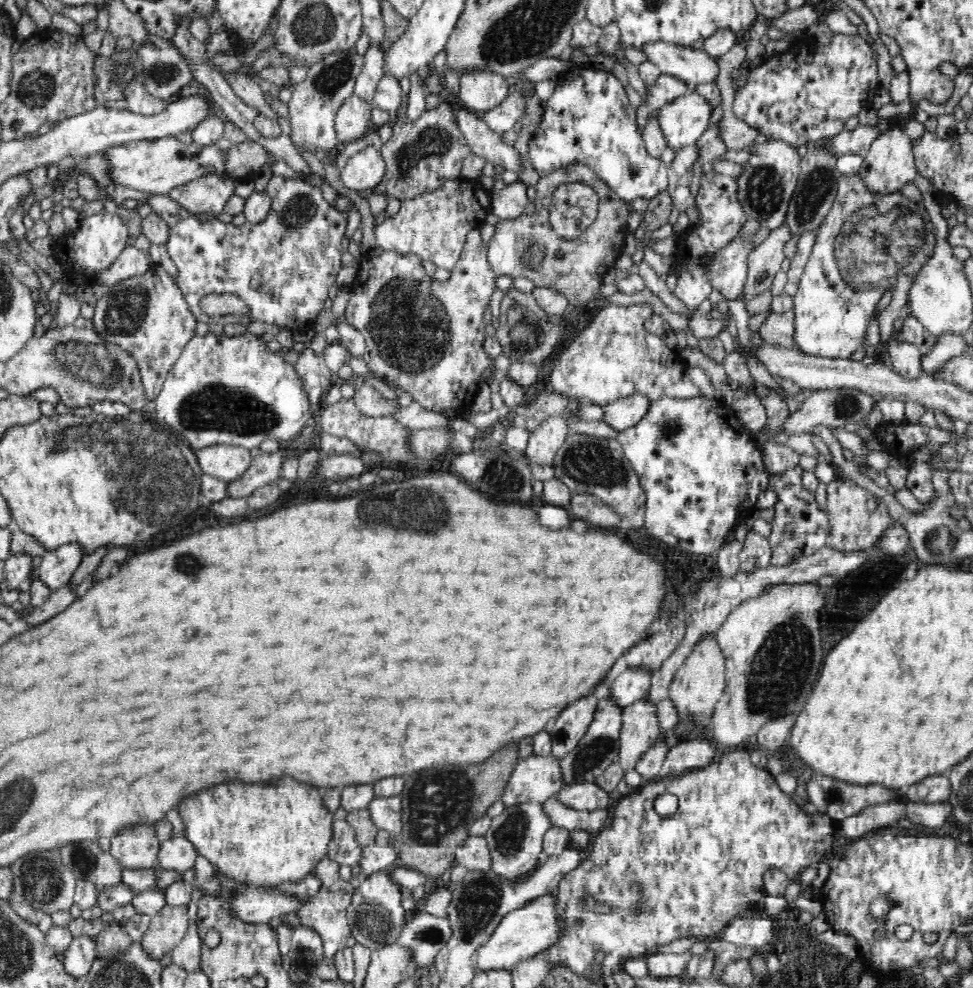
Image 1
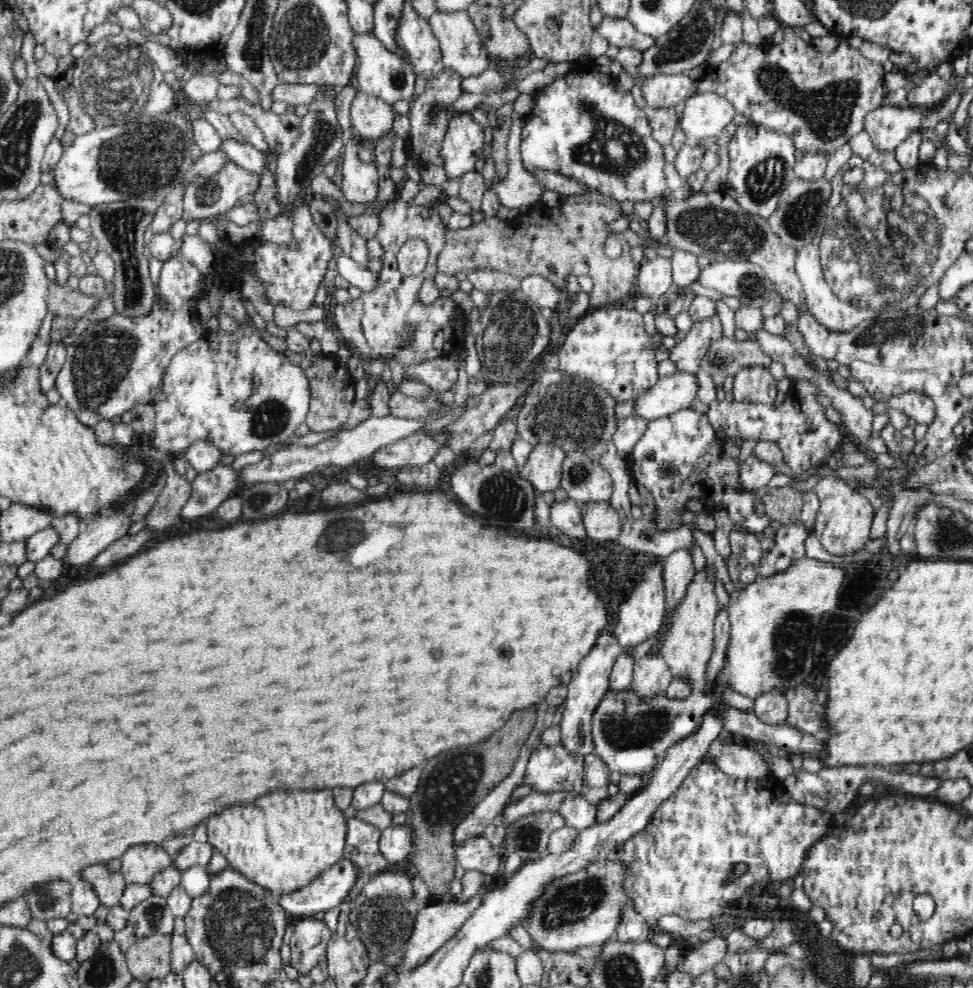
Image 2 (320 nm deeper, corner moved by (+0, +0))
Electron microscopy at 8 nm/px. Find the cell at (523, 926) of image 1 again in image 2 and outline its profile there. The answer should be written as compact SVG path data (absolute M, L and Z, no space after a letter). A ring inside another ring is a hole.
M610 857L549 882L542 894L529 904L529 915L524 922L536 952L541 955L556 951L571 953L578 948L600 948L609 942L614 937L620 911L628 904L619 884L622 877L623 866Z

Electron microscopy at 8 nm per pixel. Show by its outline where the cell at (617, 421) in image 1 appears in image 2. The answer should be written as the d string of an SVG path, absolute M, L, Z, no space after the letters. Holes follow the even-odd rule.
M676 371L671 376L658 379L654 386L651 386L639 396L634 402L633 414L647 421L668 416L678 409L690 407L692 399L697 396L697 390L698 380L694 373Z

